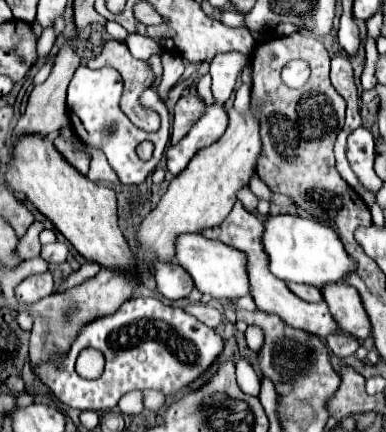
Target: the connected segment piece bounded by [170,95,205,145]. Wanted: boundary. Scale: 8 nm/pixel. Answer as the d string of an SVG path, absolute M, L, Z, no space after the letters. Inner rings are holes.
M183 95L175 105L175 121L173 121L170 137L171 145L179 143L203 113L205 113L205 103L201 97Z

